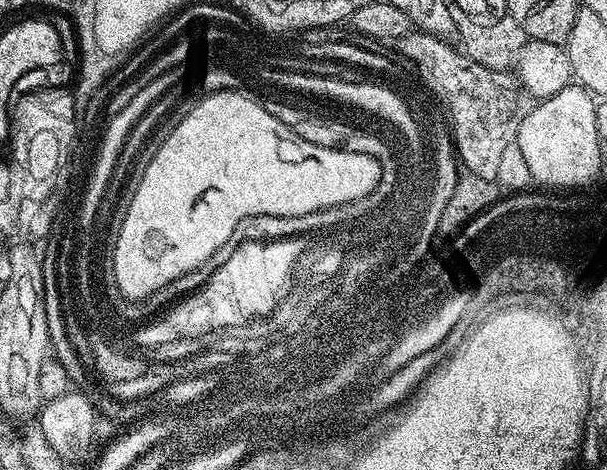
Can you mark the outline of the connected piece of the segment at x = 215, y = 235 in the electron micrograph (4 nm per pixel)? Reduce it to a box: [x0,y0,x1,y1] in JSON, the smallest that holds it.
[113,90,382,301]

